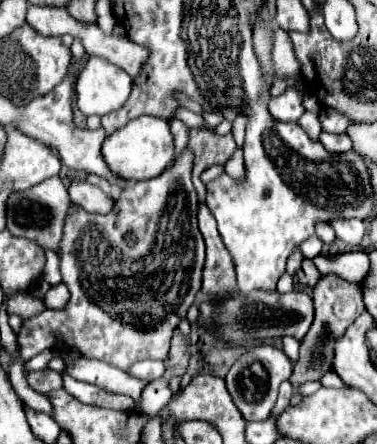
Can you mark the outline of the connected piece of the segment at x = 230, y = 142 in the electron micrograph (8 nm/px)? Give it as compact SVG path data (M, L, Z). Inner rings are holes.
M192 130L188 148L194 152L194 170L192 170L192 182L198 192L198 202L202 204L206 198L206 186L200 180L200 174L214 166L214 164L226 164L230 154L236 150L236 142L232 134L216 136L208 130Z

